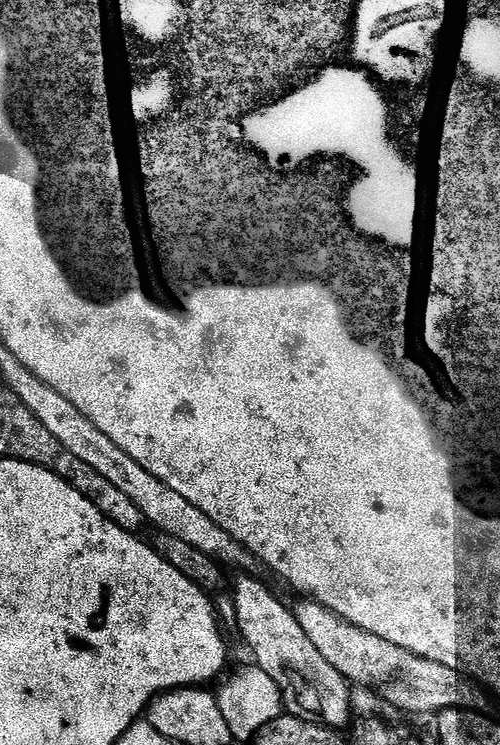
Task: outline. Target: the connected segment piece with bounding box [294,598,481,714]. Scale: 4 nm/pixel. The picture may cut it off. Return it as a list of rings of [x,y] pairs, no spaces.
[[[300,598],[294,604],[294,611],[298,626],[306,630],[306,638],[314,642],[322,658],[326,658],[326,662],[353,685],[373,688],[386,703],[404,712],[431,714],[451,708],[472,710],[477,707],[481,689],[464,673],[450,670],[450,666],[442,666],[442,662],[430,662],[430,658],[422,658],[410,650],[402,650],[402,646],[394,646],[394,642],[386,642],[386,638],[378,638],[378,634],[354,626],[317,600]]]

